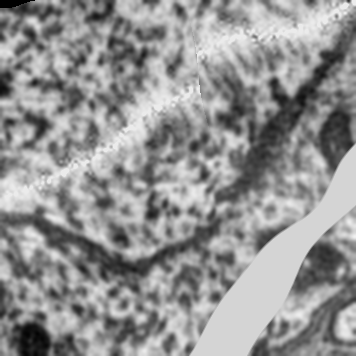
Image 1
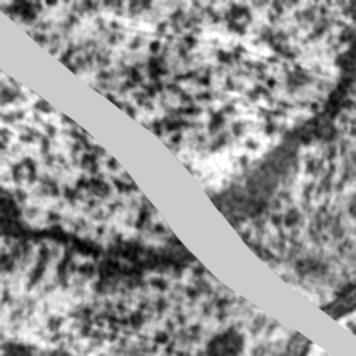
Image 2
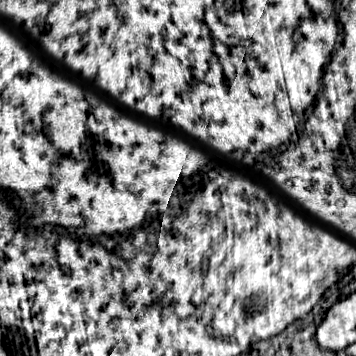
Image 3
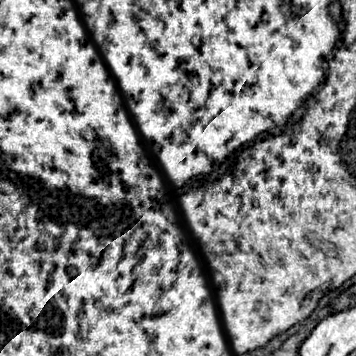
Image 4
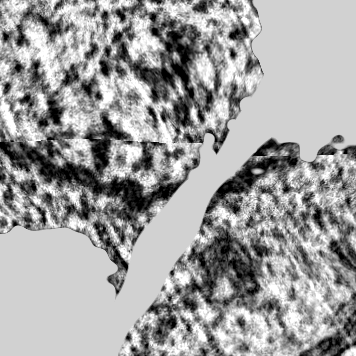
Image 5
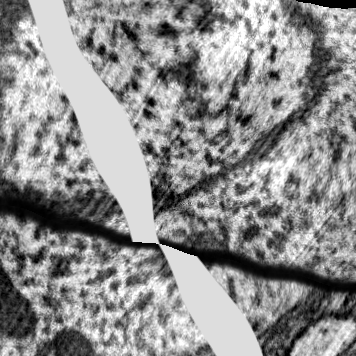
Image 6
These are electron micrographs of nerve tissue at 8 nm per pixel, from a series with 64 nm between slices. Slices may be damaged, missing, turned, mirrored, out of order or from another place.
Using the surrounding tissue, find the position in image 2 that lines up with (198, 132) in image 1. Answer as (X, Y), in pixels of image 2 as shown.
(222, 108)

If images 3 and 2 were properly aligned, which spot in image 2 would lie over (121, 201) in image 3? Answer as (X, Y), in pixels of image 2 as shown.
(116, 207)

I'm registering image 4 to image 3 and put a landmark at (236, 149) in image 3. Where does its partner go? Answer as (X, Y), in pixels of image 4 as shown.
(235, 136)

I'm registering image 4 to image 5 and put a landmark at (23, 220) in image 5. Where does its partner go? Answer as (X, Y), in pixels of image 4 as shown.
(12, 232)

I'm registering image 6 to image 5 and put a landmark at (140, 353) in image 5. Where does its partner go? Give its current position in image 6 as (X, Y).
(98, 326)

